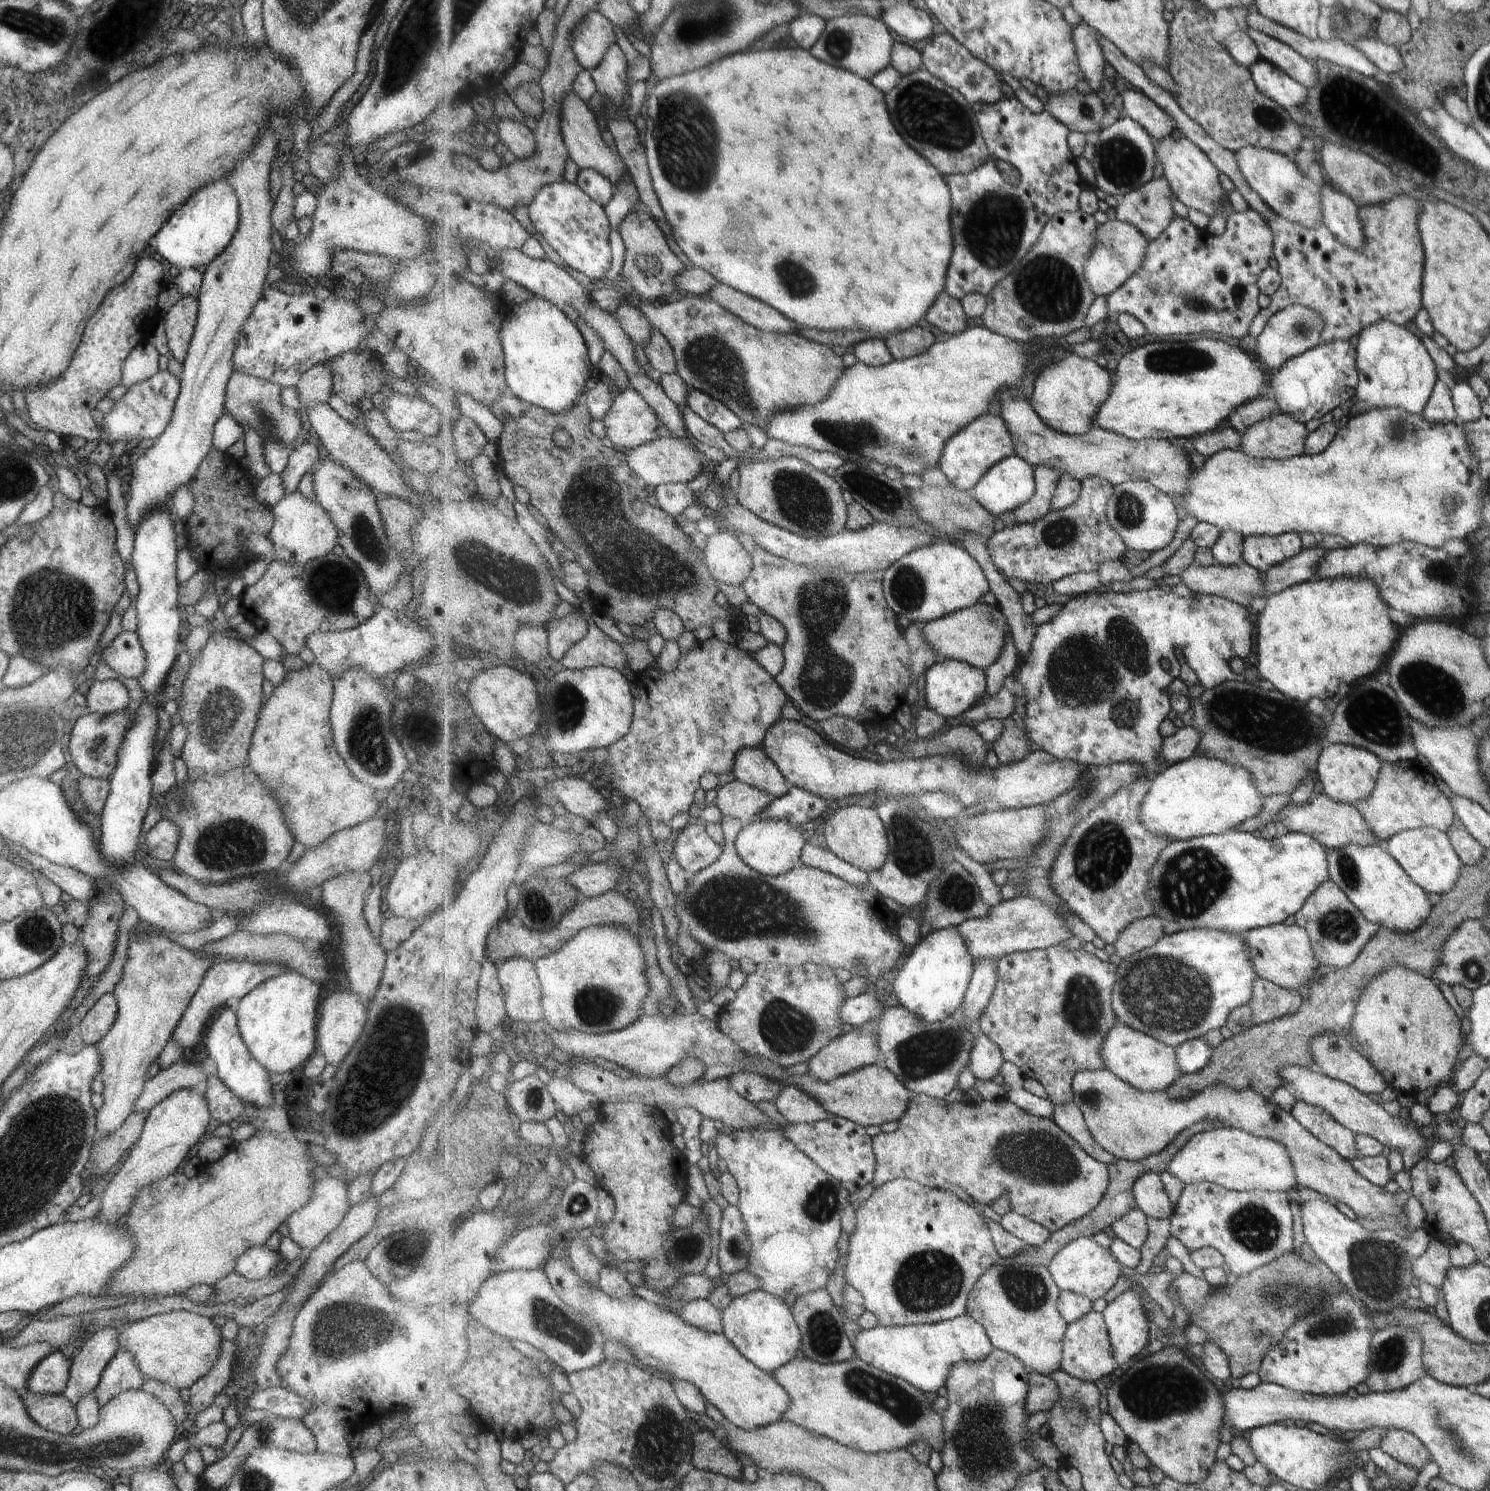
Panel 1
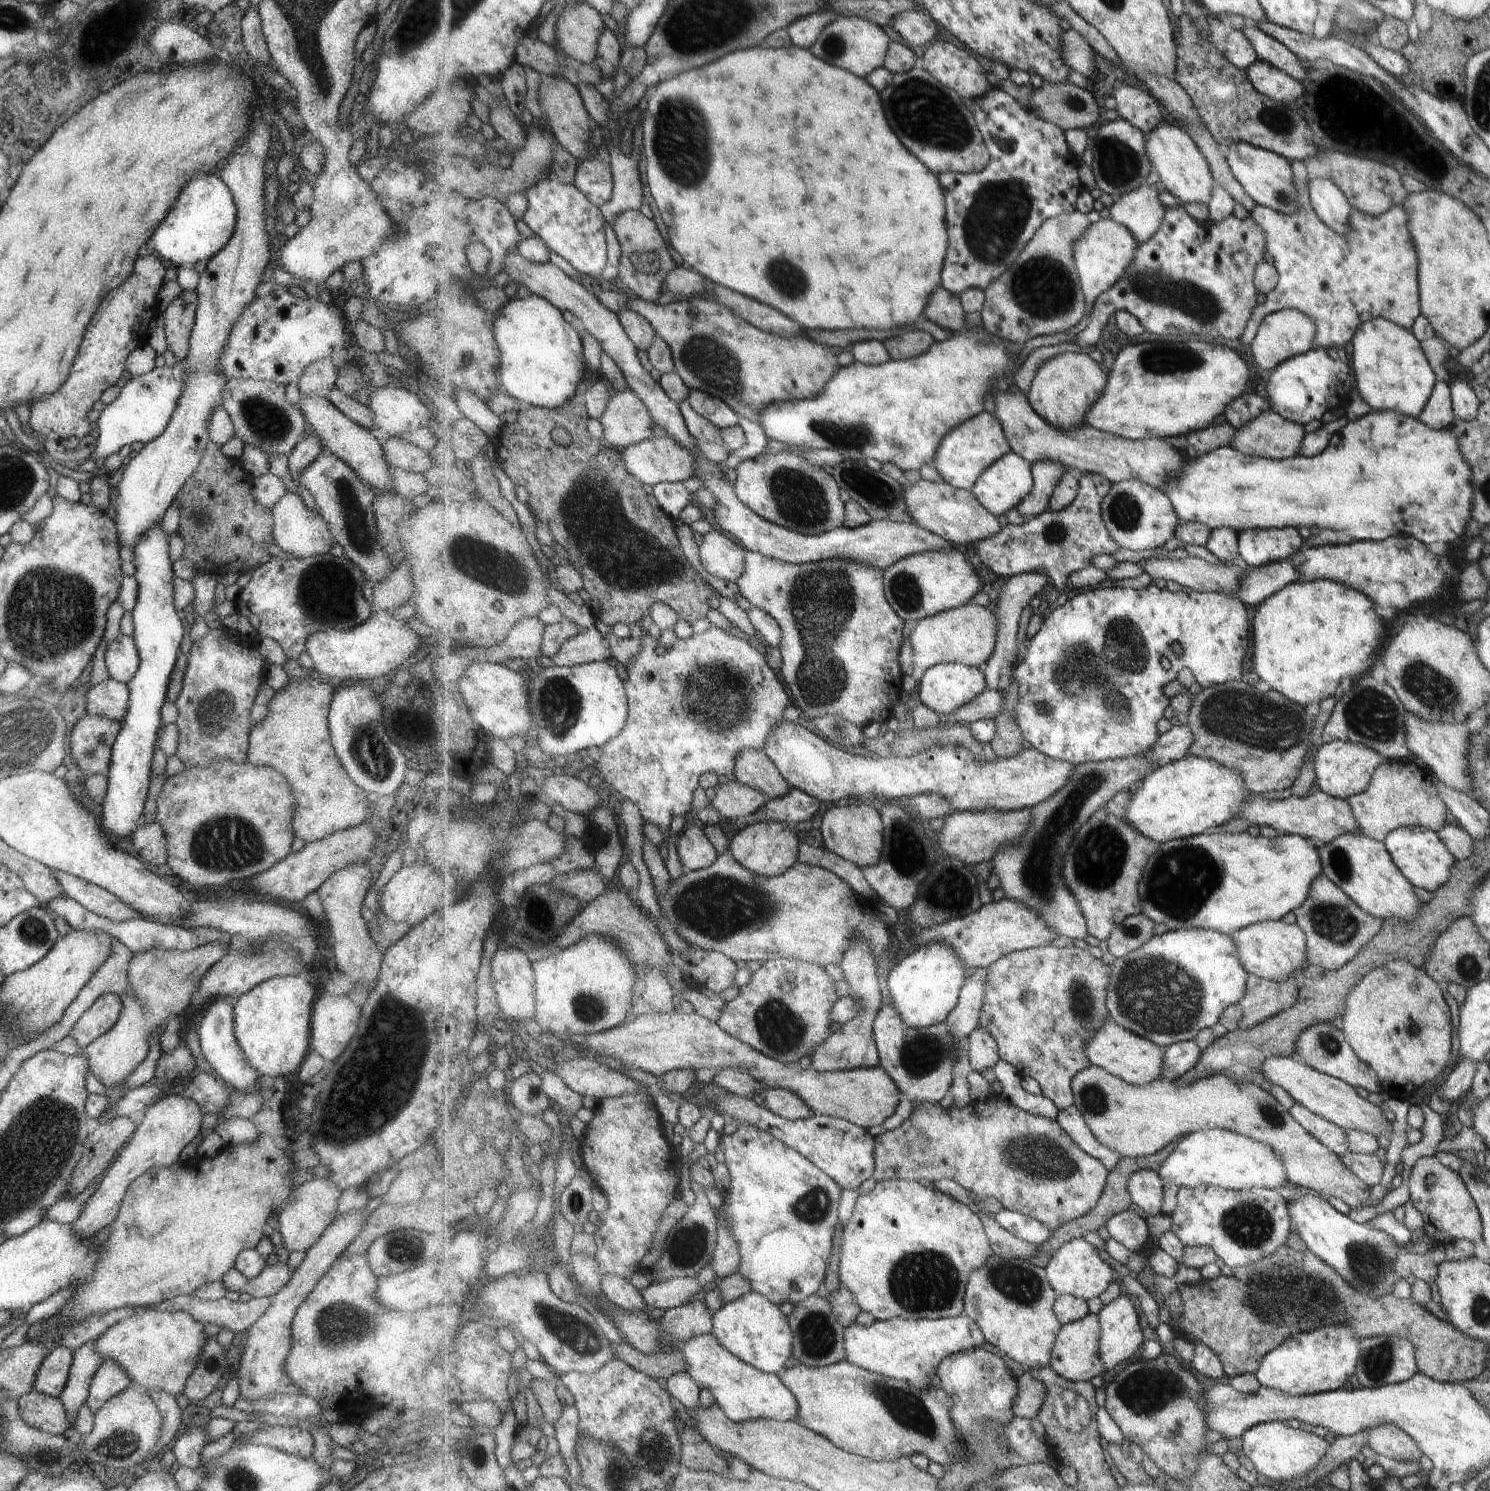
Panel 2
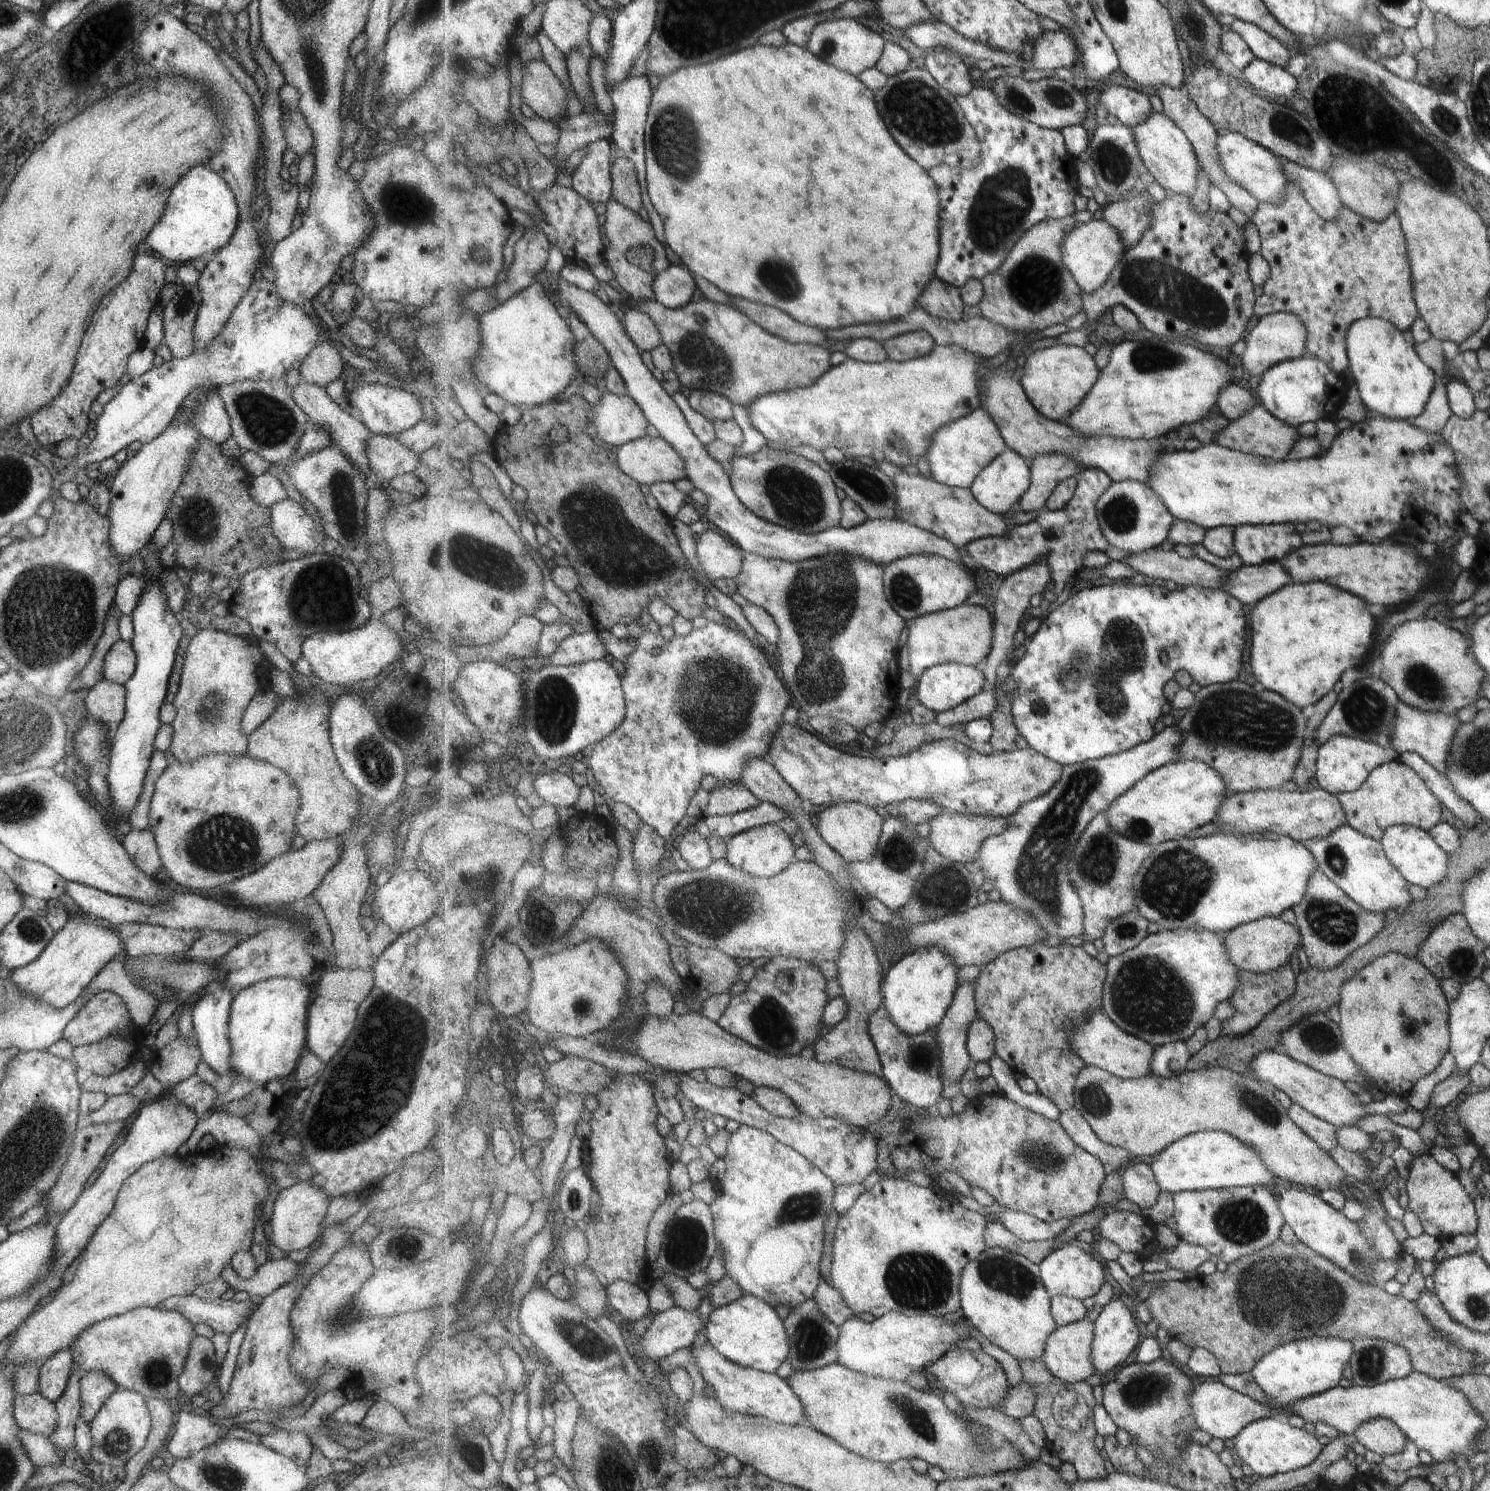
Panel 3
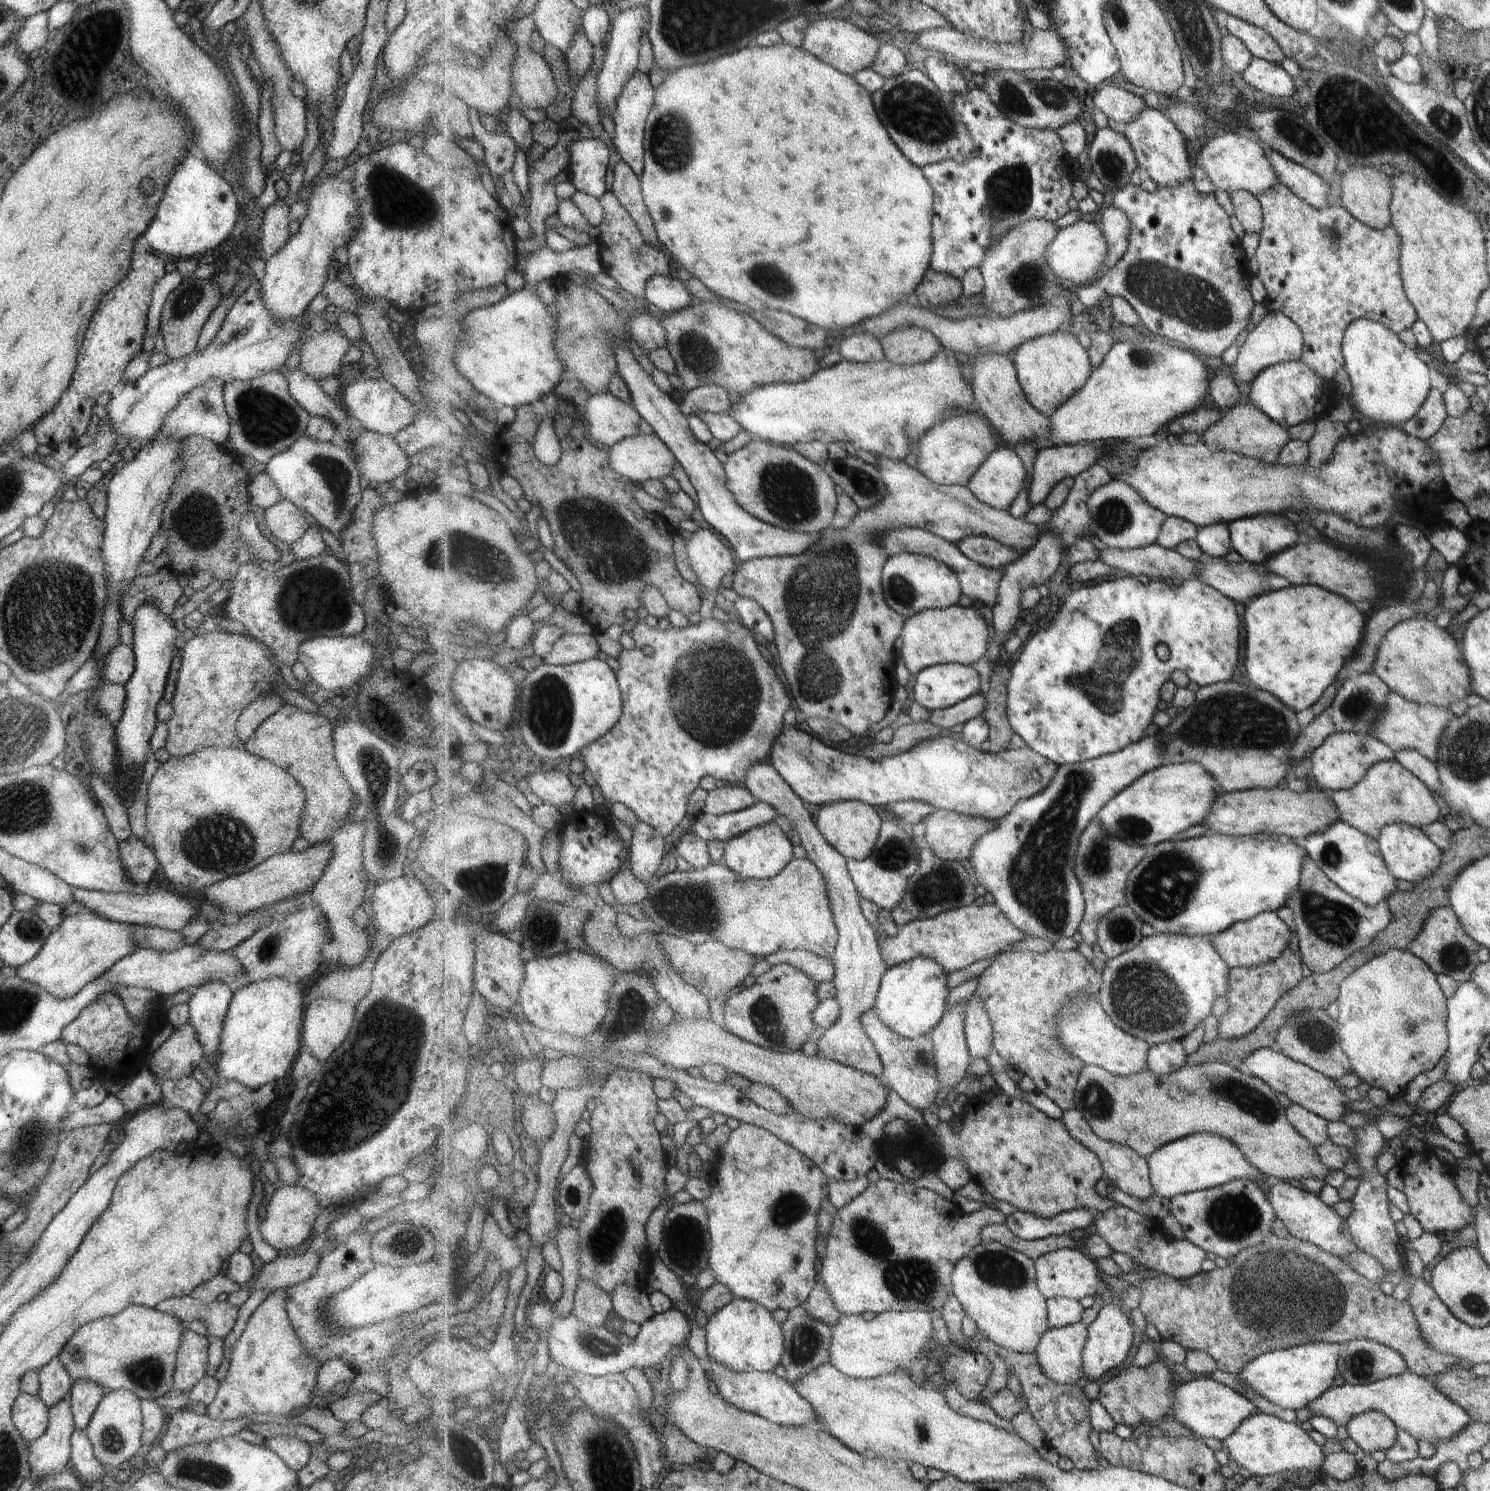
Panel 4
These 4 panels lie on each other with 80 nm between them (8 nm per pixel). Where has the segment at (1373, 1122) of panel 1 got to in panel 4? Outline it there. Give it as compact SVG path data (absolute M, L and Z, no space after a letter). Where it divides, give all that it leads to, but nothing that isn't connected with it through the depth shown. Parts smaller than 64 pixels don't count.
M1263 1047L1253 1051L1243 1059L1243 1071L1247 1075L1261 1079L1275 1092L1285 1094L1293 1104L1301 1106L1301 1108L1312 1112L1315 1116L1319 1116L1327 1122L1341 1120L1348 1110L1350 1100L1343 1095L1342 1089L1336 1081L1311 1070L1304 1064L1291 1060L1290 1057L1279 1053L1277 1050Z

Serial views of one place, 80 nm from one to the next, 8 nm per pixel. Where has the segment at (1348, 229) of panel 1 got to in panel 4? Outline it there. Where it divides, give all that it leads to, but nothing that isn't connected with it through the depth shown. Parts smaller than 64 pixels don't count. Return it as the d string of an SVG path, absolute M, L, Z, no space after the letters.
M1261 145L1261 148L1267 154L1279 183L1286 185L1295 193L1295 196L1304 200L1310 207L1321 210L1328 206L1329 186L1319 176L1287 160L1283 155L1265 145Z

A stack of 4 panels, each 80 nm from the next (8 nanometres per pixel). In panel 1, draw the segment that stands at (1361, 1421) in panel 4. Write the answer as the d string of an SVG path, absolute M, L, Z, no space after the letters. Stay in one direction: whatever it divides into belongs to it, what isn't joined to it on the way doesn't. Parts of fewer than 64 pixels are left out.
M1389 1429L1378 1448L1397 1462L1414 1468L1417 1472L1420 1472L1430 1460L1430 1454L1420 1440L1401 1429Z

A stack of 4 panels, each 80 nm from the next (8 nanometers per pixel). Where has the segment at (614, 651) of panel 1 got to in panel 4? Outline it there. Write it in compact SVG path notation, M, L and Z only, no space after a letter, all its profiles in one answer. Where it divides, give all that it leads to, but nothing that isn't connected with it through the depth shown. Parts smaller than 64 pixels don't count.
M565 633L556 643L553 652L543 659L550 665L570 665L603 657L601 646L594 633L578 635Z

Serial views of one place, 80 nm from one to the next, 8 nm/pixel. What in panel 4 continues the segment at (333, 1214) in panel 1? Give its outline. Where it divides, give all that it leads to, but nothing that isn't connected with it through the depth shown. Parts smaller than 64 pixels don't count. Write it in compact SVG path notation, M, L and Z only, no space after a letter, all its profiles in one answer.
M277 1185L277 1190L266 1204L265 1218L260 1220L261 1236L278 1252L290 1253L309 1236L313 1221L320 1211L314 1192L297 1185Z

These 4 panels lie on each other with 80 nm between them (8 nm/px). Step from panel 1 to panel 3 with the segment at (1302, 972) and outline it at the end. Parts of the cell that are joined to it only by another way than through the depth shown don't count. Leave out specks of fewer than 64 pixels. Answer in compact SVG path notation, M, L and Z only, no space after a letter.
M1263 917L1239 925L1233 930L1220 932L1218 935L1226 944L1231 960L1238 970L1255 974L1274 971L1287 964L1291 954L1296 952L1295 946L1300 942L1296 927L1281 921L1278 917Z

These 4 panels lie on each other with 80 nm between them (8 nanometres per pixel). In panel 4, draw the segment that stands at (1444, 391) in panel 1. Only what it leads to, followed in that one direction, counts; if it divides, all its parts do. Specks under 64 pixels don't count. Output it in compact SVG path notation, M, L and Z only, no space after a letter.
M1431 389L1420 409L1407 422L1400 425L1399 429L1425 441L1439 430L1445 417L1447 413L1443 406L1442 395L1437 389Z

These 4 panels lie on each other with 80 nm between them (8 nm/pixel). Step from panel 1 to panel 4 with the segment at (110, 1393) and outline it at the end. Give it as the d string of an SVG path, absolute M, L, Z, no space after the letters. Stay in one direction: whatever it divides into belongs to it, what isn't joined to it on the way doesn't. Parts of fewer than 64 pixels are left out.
M77 1379L70 1386L70 1411L74 1420L74 1430L84 1429L96 1409L97 1403L107 1392L92 1380Z

